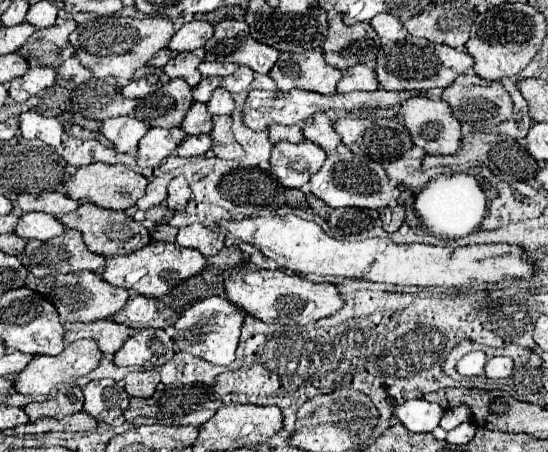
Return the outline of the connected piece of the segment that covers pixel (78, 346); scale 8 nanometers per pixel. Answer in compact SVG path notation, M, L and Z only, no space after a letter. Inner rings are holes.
M80 339L80 341L74 341L74 343L68 343L66 349L60 353L60 355L54 355L54 357L36 357L32 359L32 363L18 373L16 377L16 391L24 393L24 395L48 395L52 391L52 387L56 387L58 383L64 383L64 381L70 381L70 379L78 379L78 377L84 377L88 375L90 371L94 371L102 361L102 351L98 351L98 345L94 343L94 339Z

